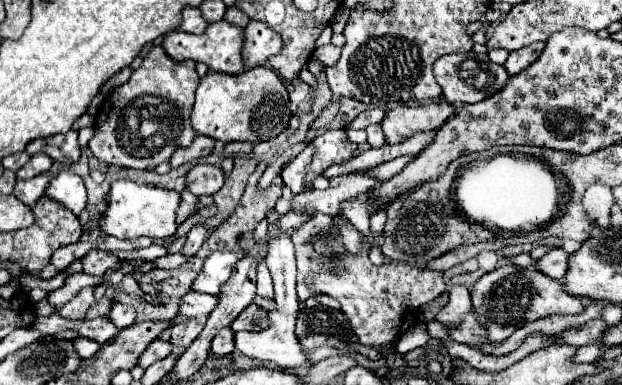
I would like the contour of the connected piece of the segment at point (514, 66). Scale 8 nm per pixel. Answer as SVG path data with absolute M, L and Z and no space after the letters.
M535 42L535 44L531 44L531 46L525 46L525 48L515 50L513 54L509 54L507 62L503 64L505 70L507 70L507 74L513 76L513 74L521 72L523 68L527 68L529 64L533 64L533 62L539 58L539 54L543 52L543 48L545 48L543 42Z

